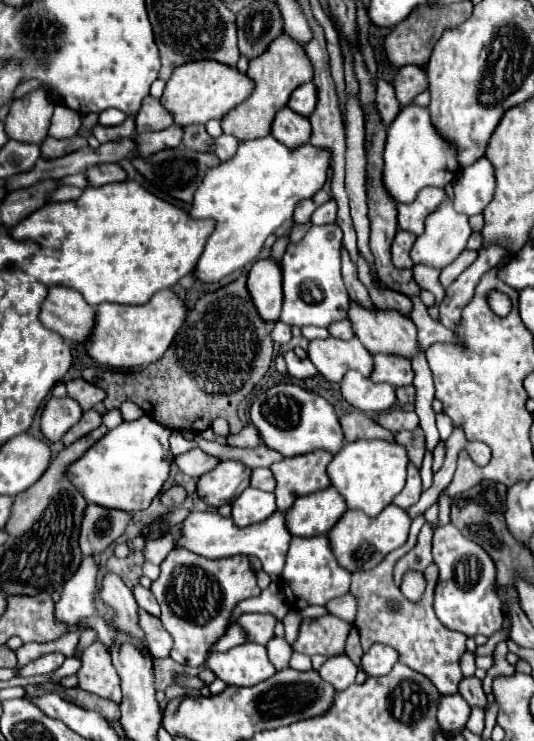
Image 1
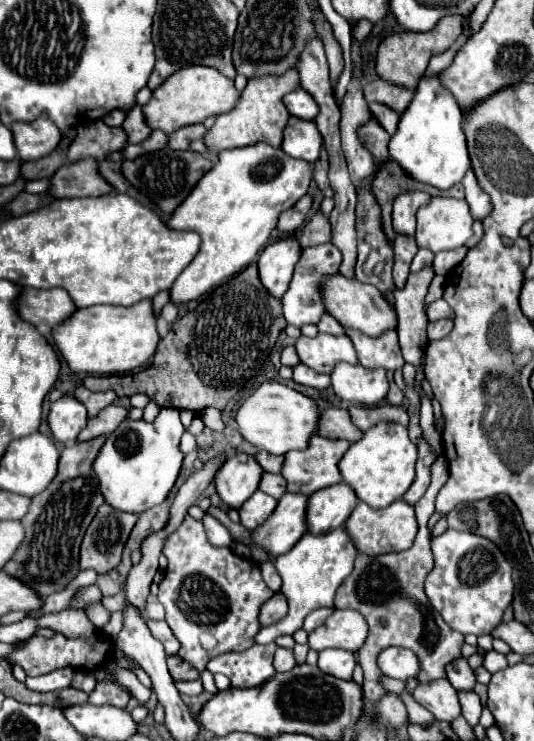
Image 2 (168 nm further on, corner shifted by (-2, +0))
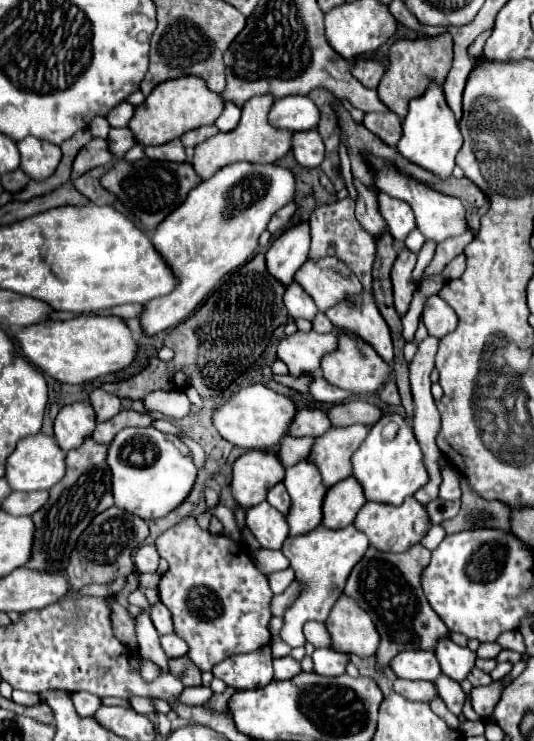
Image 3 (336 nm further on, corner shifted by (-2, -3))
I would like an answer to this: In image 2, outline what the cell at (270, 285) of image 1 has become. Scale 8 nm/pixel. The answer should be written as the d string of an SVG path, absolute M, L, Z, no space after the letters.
M282 239L270 243L258 257L258 273L262 285L272 293L272 297L282 299L292 279L294 265L300 257L300 245L296 239Z

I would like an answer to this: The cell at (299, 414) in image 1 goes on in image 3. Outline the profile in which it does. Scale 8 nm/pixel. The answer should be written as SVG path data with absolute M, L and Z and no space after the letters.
M252 384L252 386L240 388L236 394L232 394L228 402L216 408L212 414L212 424L222 438L226 438L228 442L244 450L268 450L280 442L294 414L296 414L296 408L290 398L272 392L262 384Z

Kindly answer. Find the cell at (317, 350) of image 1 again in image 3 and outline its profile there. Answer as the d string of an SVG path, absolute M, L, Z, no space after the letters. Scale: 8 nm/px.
M296 332L286 336L278 344L278 358L288 366L290 376L304 376L304 374L318 374L320 360L326 352L336 348L336 334L318 334L310 332Z

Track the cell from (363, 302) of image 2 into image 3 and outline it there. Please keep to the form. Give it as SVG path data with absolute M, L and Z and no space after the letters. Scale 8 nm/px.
M324 256L316 262L308 258L306 264L296 272L294 280L312 296L320 312L340 304L346 294L362 292L362 284L352 270L334 256Z

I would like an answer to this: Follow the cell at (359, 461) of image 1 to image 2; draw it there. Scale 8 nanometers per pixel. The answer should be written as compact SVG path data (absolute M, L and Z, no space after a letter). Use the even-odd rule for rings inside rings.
M380 423L364 431L364 437L350 445L350 449L340 459L342 481L350 485L360 501L372 509L382 509L400 499L414 481L416 445L410 441L406 427L394 423ZM390 429L394 429L390 433Z

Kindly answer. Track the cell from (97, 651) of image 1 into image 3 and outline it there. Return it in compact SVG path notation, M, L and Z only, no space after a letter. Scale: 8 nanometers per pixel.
M88 692L72 694L72 702L74 702L74 708L80 716L92 716L96 712L96 708L100 708L100 698L92 696Z

